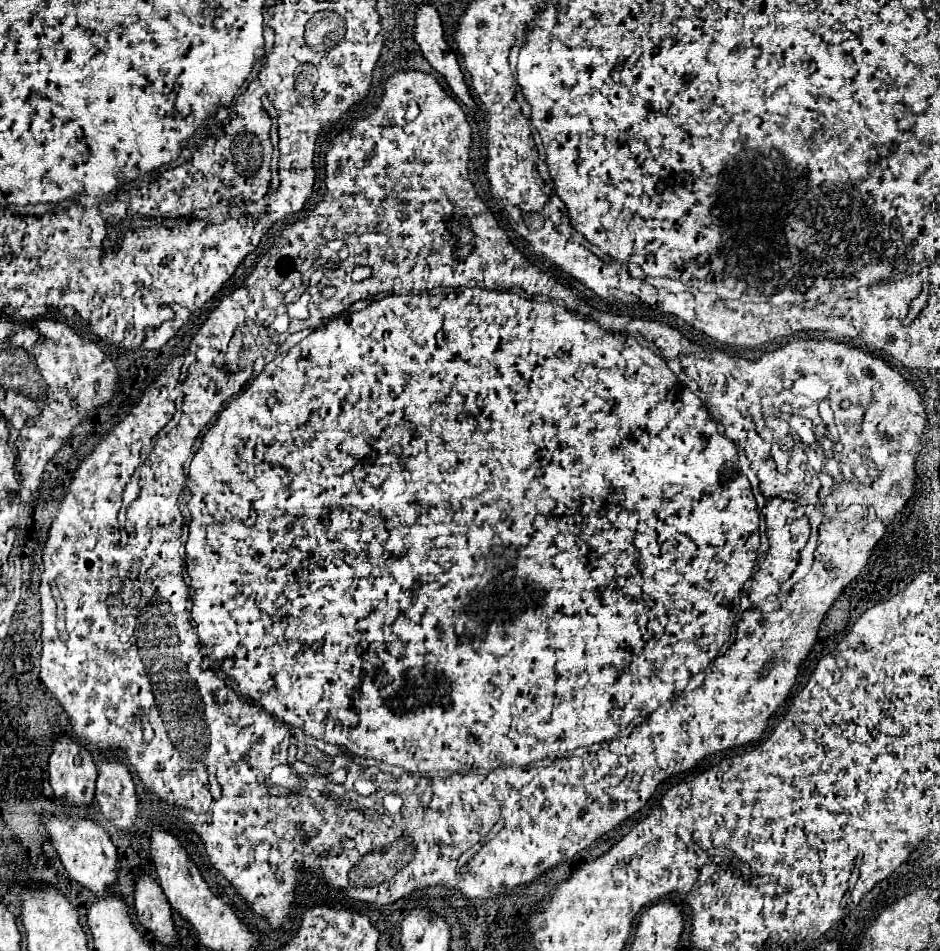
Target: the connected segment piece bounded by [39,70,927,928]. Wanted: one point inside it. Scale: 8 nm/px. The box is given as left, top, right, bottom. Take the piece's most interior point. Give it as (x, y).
(506, 533)

